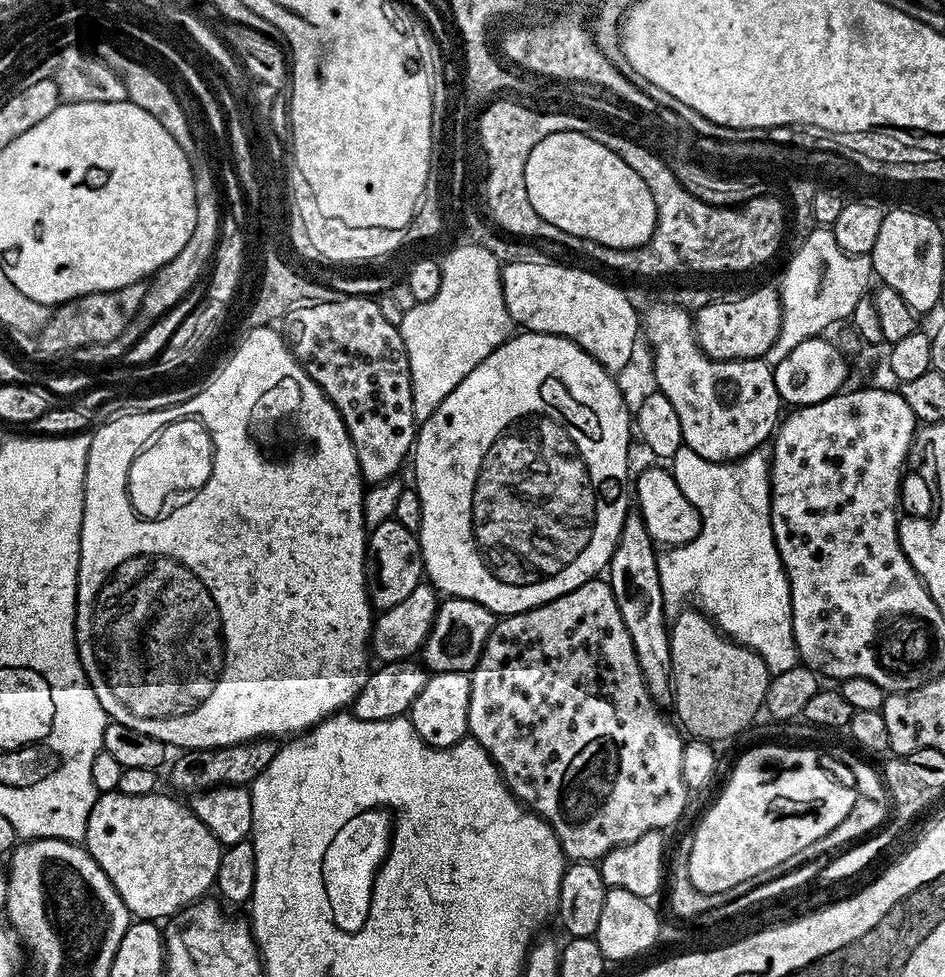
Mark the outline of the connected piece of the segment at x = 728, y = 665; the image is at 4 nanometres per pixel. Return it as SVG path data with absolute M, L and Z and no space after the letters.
M688 610L675 613L676 621L670 624L669 635L669 650L672 655L671 687L674 689L677 716L675 719L689 737L709 742L728 740L731 736L738 735L764 708L764 696L770 679L766 662L758 653L725 636L703 612L684 611Z

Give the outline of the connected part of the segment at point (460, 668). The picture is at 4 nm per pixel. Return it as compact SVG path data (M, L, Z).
M444 598L439 601L432 630L420 651L421 663L433 672L470 672L484 652L485 642L495 628L497 617L473 600Z

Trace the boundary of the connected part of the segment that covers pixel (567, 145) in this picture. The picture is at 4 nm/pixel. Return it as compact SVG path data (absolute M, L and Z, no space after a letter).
M559 132L542 138L542 142L530 150L530 158L526 158L524 177L530 206L534 206L550 226L558 226L558 230L566 230L566 234L593 240L607 248L637 248L654 234L656 207L646 182L642 182L636 169L626 166L614 150L606 150L602 142L594 142L585 132Z

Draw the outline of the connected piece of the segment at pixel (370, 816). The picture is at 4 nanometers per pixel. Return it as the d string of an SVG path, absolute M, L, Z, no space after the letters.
M384 803L374 804L364 811L351 813L345 825L338 829L333 846L333 852L337 854L333 860L336 870L331 874L330 881L336 920L342 930L356 930L364 922L364 916L371 915L372 889L378 883L378 878L374 878L374 868L378 860L384 862L388 857L399 818L399 809L392 809Z

